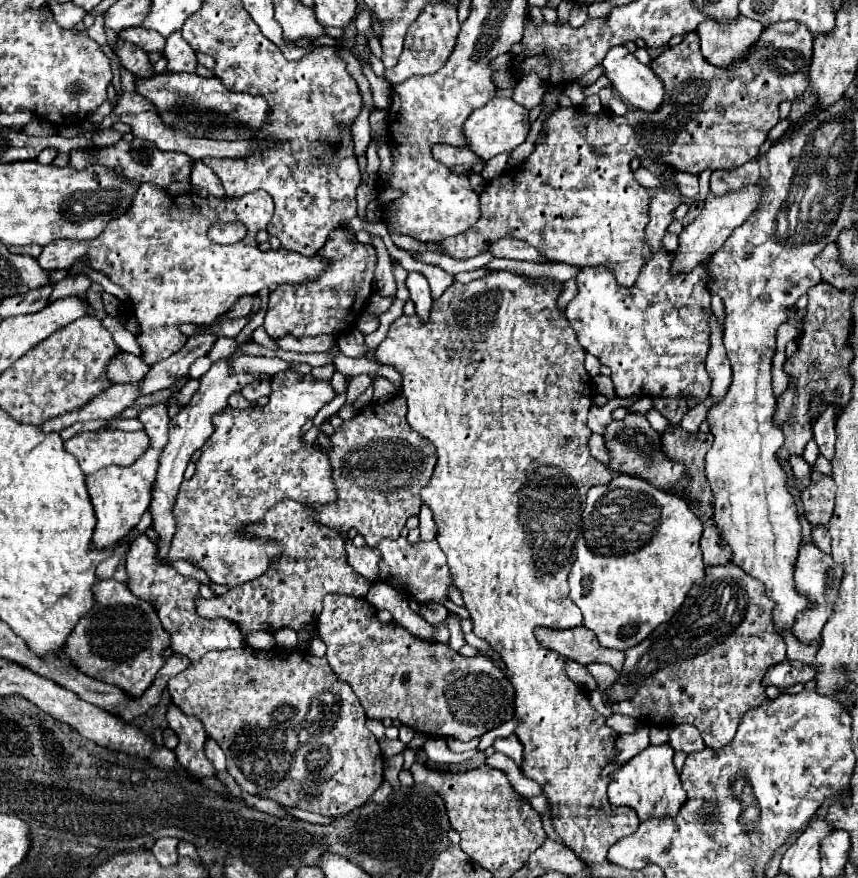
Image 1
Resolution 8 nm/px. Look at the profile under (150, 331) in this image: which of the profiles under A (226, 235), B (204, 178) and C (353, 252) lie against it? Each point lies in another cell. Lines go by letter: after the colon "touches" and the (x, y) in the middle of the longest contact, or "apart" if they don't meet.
A: touches (227, 222)
B: touches (216, 196)
C: touches (308, 279)

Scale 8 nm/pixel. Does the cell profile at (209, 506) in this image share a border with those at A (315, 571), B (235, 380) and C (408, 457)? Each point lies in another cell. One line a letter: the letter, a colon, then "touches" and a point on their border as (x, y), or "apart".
A: touches (270, 538)
B: touches (174, 520)
C: touches (333, 481)

